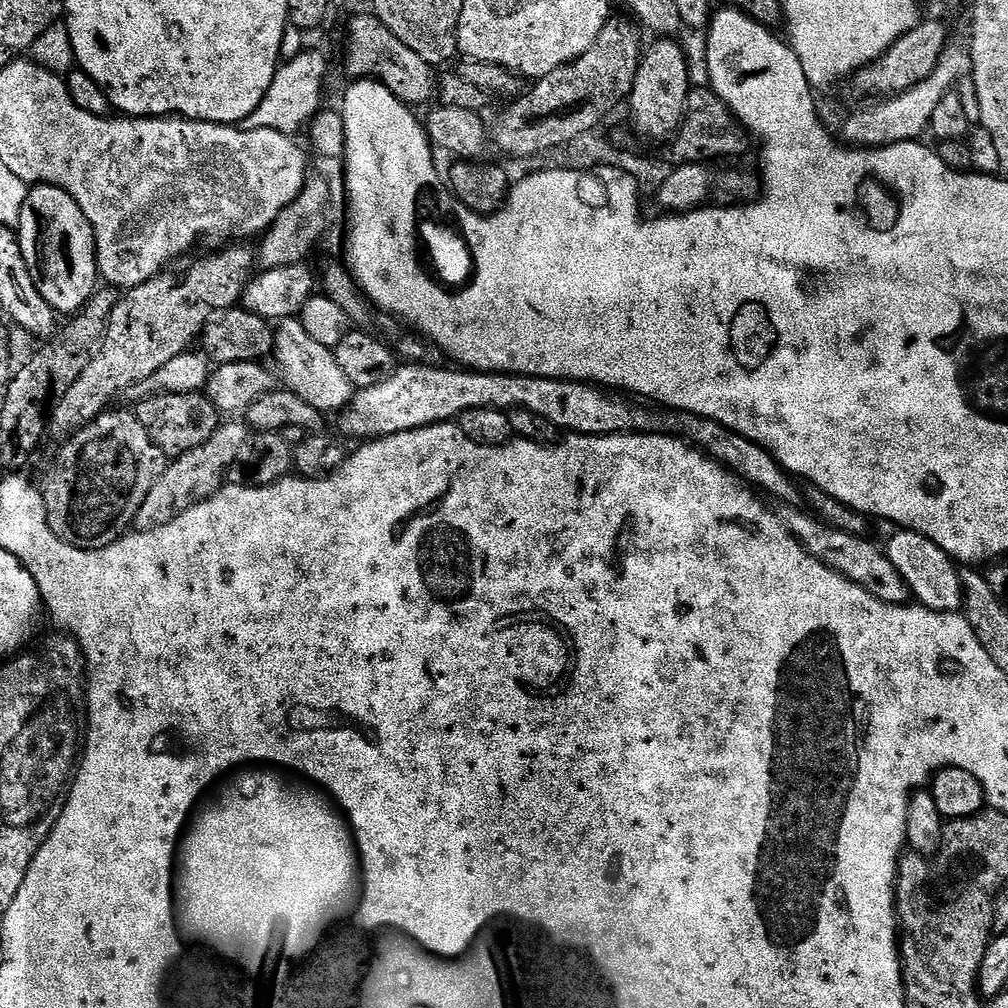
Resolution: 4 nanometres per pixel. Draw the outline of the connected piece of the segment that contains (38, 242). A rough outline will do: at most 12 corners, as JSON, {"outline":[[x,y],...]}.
{"outline":[[29,187],[18,229],[38,294],[75,314],[96,231],[65,188]]}

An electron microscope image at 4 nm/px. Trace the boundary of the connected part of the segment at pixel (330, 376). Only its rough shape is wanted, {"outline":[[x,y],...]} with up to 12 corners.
{"outline":[[303,319],[274,328],[283,387],[325,414],[354,395],[333,349]]}

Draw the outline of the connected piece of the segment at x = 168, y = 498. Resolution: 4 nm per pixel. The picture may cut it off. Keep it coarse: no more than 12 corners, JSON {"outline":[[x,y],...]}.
{"outline":[[221,423],[175,457],[146,494],[135,527],[178,518],[226,484],[247,423]]}

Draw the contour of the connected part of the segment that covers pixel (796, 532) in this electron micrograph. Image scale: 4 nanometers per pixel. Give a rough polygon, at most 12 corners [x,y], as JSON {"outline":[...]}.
{"outline":[[783,509],[805,550],[887,604],[910,593],[885,549]]}

